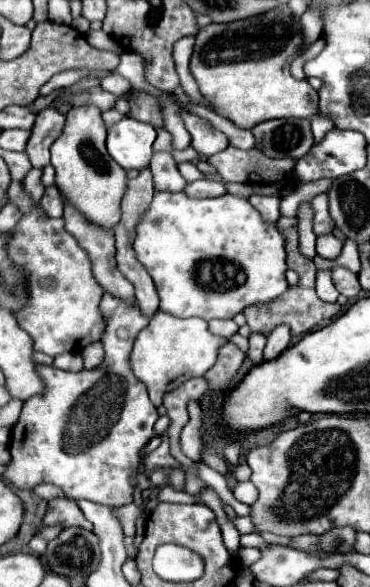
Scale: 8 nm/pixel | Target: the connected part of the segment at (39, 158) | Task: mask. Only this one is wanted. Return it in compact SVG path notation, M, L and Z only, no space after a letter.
M48 107L36 115L36 123L32 127L32 133L30 133L30 139L26 145L26 155L34 169L44 169L46 165L50 165L48 149L54 143L54 139L62 133L64 121L66 121L66 117L52 107Z

